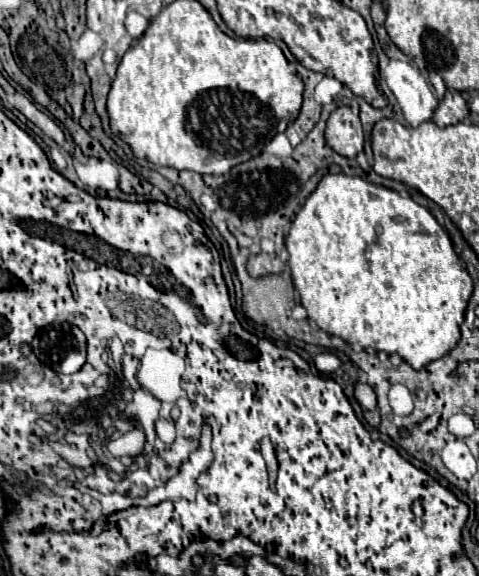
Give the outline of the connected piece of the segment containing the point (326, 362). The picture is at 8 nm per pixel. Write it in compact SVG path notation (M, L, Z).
M321 352L315 356L315 368L323 374L333 374L341 366L341 360L331 352Z

